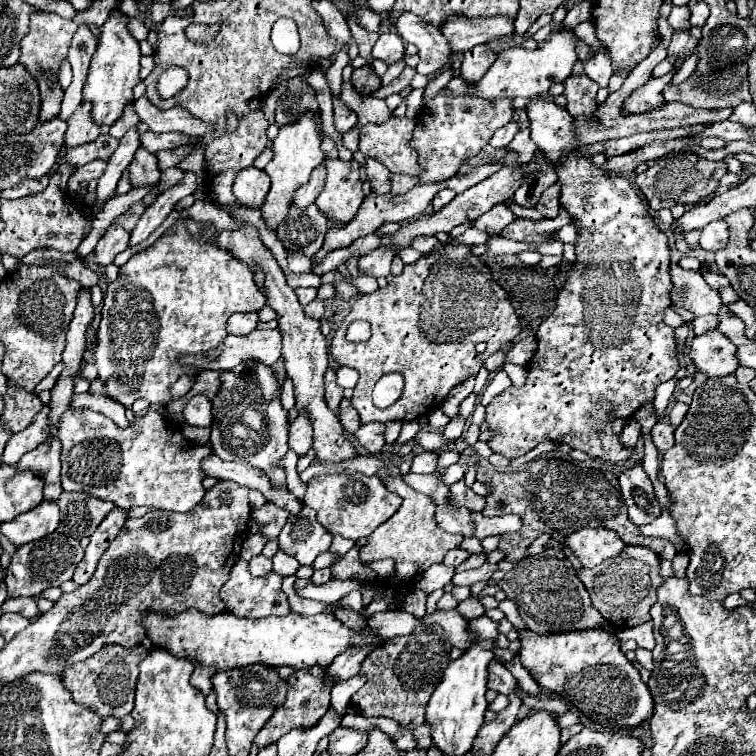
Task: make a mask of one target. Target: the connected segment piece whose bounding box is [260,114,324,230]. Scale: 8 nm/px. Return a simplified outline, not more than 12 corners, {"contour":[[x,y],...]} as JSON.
{"contour":[[310,114],[280,128],[260,208],[270,230],[324,160]]}

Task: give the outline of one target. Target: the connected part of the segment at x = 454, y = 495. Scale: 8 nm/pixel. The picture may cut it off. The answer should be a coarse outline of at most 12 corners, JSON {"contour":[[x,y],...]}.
{"contour":[[462,480],[450,486],[450,502],[470,512],[482,510],[484,498]]}

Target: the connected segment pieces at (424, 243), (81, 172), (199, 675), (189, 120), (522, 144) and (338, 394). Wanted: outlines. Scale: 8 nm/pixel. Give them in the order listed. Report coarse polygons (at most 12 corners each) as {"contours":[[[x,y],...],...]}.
{"contours":[[[416,236],[412,248],[428,252],[440,242],[436,236]],[[94,160],[70,176],[68,192],[76,194],[80,182],[98,180],[106,160]],[[196,664],[190,682],[208,694],[216,668]],[[146,100],[134,102],[140,122],[152,132],[204,136],[210,128],[184,108],[160,110]],[[520,130],[508,146],[520,164],[530,162],[538,146],[530,130]],[[332,368],[324,374],[326,404],[338,412],[342,388]]]}

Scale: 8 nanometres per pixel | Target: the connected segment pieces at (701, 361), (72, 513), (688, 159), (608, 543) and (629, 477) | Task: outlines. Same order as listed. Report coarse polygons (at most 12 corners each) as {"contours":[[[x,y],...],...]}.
{"contours":[[[718,328],[694,336],[690,358],[708,376],[738,368],[736,346]],[[62,492],[58,532],[92,536],[114,504]],[[694,152],[636,176],[650,210],[714,198],[726,162]],[[580,528],[566,544],[584,568],[614,558],[626,546],[608,528]],[[642,464],[624,470],[620,488],[636,526],[660,506]]]}

